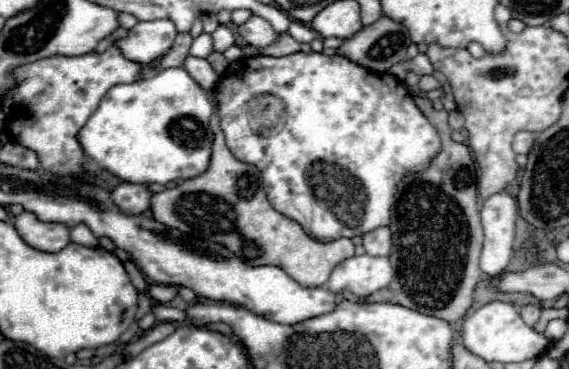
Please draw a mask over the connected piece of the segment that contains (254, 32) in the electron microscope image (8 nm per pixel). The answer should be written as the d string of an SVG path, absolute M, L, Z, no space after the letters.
M250 17L244 25L238 27L242 39L248 43L248 45L254 45L254 47L266 47L266 45L272 45L274 41L278 41L280 33L276 33L272 29L270 23L266 23L262 17Z

